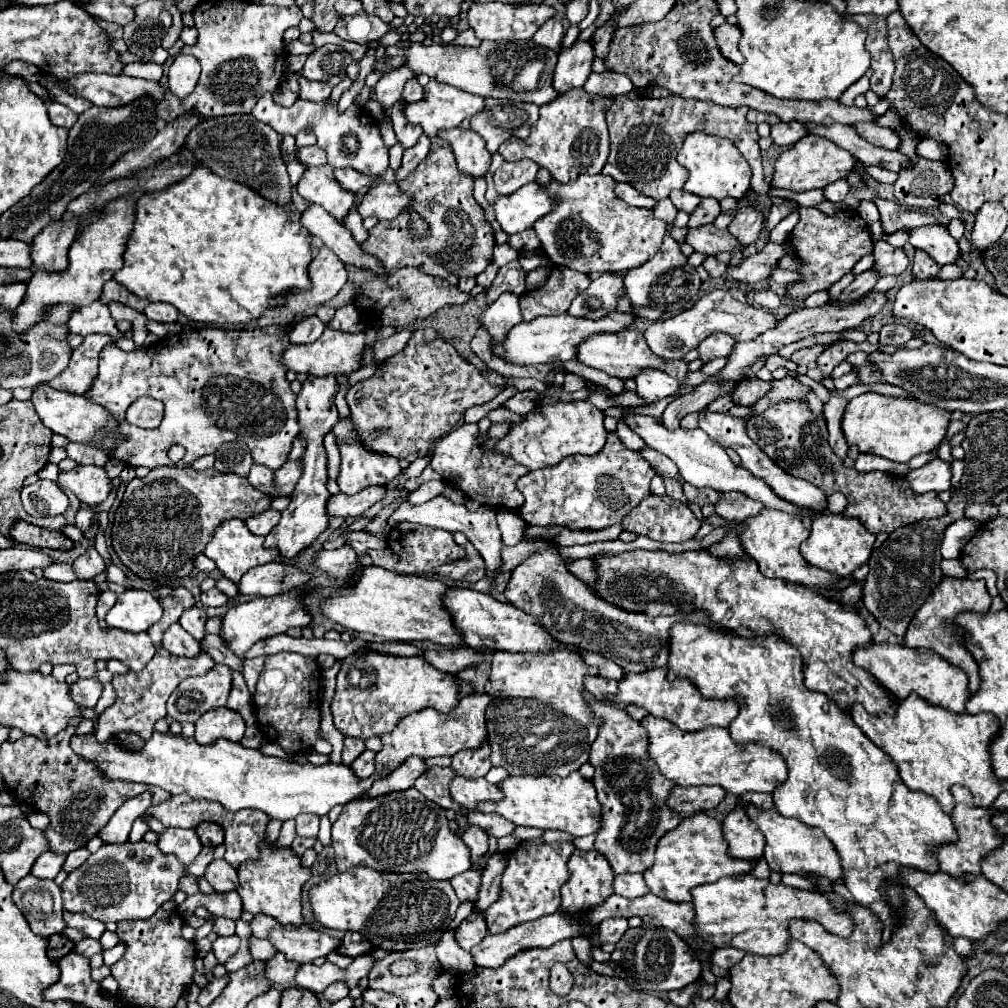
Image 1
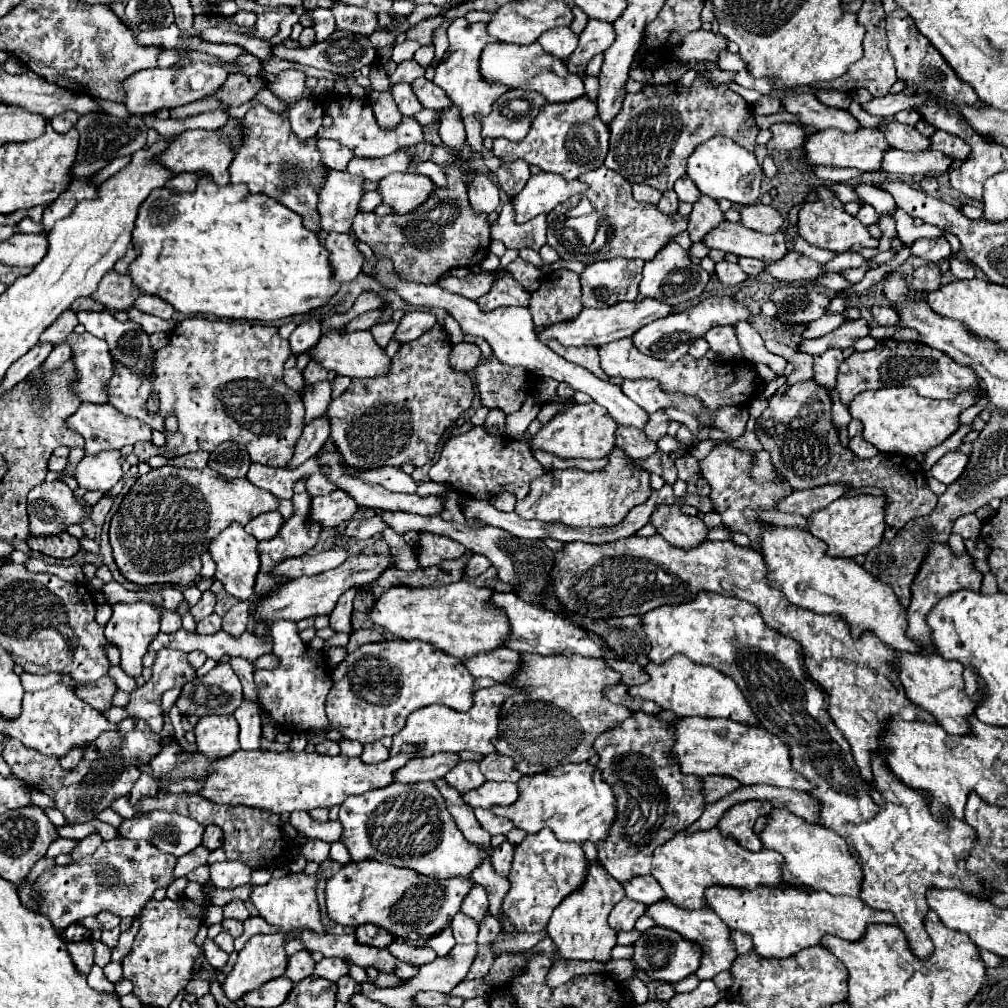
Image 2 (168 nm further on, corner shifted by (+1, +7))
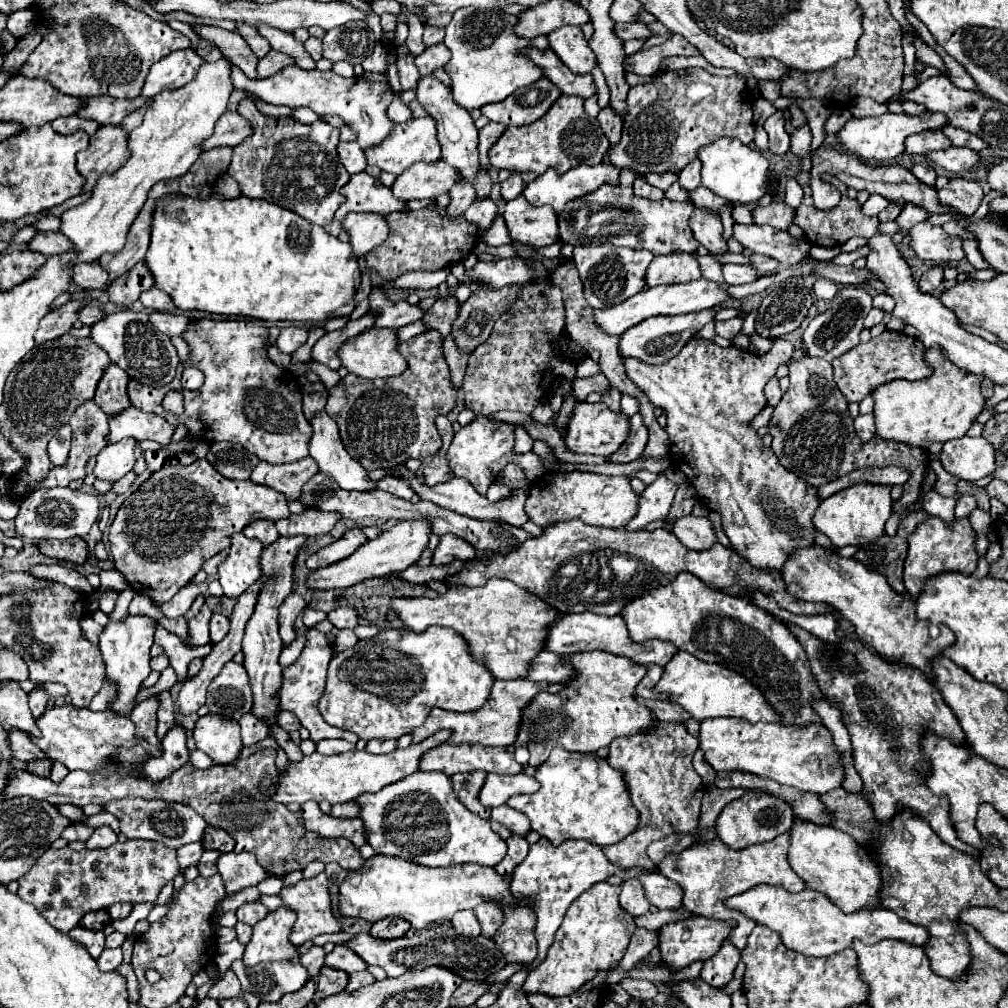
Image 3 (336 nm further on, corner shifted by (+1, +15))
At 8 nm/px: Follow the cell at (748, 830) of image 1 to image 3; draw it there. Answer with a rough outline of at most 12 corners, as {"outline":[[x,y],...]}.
{"outline":[[763,791],[725,805],[715,823],[731,849],[789,831],[791,805]]}

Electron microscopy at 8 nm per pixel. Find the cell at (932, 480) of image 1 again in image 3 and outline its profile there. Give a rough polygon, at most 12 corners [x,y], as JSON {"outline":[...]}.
{"outline":[[983,437],[947,441],[943,467],[977,481],[995,473],[995,449]]}

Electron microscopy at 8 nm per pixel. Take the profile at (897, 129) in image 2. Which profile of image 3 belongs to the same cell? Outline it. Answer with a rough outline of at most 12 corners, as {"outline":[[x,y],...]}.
{"outline":[[923,131],[905,141],[907,153],[949,149],[943,131]]}

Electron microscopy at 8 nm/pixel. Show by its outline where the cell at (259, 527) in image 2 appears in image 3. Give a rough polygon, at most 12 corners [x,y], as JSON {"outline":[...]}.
{"outline":[[253,521],[245,527],[245,537],[263,545],[277,541],[273,521]]}

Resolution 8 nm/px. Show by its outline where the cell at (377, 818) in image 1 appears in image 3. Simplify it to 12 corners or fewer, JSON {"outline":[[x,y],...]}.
{"outline":[[445,773],[361,795],[377,853],[495,867],[507,853]]}

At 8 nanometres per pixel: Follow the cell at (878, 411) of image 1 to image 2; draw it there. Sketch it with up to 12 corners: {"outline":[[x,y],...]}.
{"outline":[[911,387],[859,393],[849,413],[883,453],[931,451],[977,391],[951,401]]}

